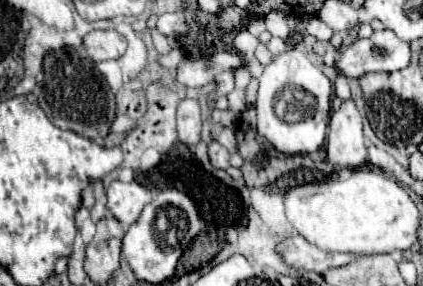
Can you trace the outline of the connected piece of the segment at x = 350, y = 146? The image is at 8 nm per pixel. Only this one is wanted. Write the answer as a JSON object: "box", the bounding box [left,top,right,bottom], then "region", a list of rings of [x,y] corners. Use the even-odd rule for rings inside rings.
{"box":[325,99,367,171],"region":[[[351,99],[345,101],[339,111],[331,113],[325,163],[331,165],[335,171],[357,169],[367,163],[363,121]]]}

